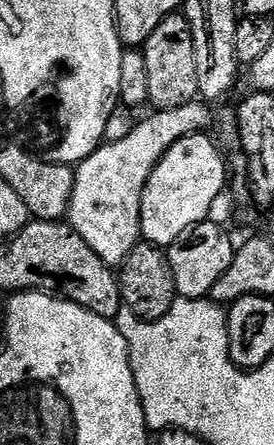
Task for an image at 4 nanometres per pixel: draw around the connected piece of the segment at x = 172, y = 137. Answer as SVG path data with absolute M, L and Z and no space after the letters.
M196 99L181 107L160 109L152 117L136 120L125 139L108 141L94 149L75 169L75 187L71 196L69 224L101 255L106 265L122 266L141 241L141 199L149 175L157 163L181 139L191 133L210 130L210 104Z

